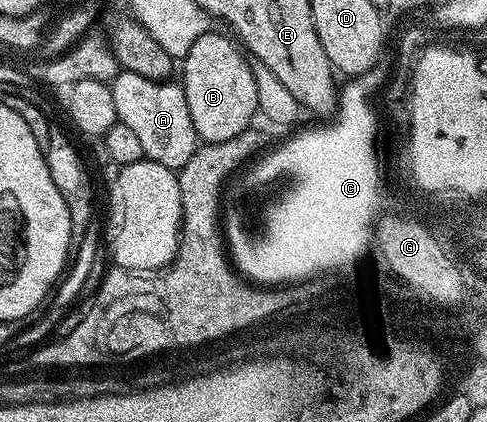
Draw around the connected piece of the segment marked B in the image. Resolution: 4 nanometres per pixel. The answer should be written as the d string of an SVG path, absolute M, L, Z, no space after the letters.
M211 29L196 37L180 63L180 82L188 101L188 113L192 113L192 125L202 143L219 143L236 137L236 133L247 130L253 124L250 122L254 115L259 114L251 60L229 34L217 35L216 31Z

